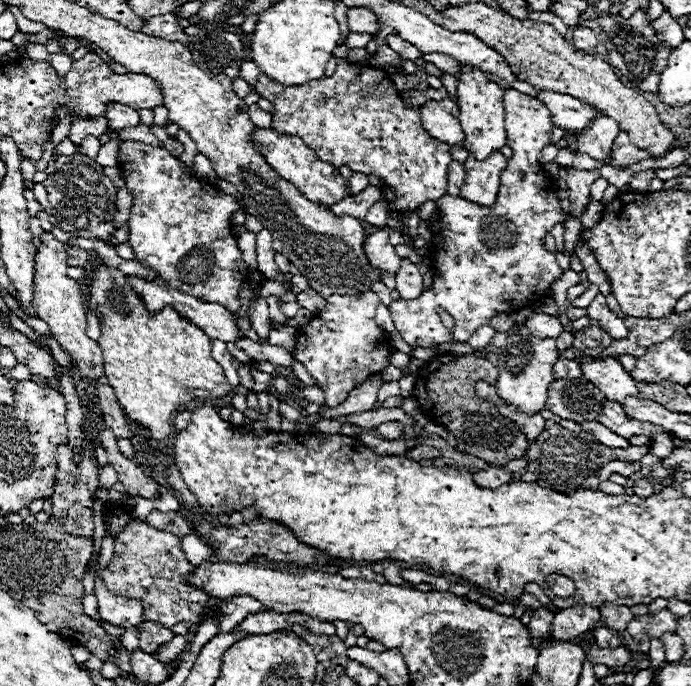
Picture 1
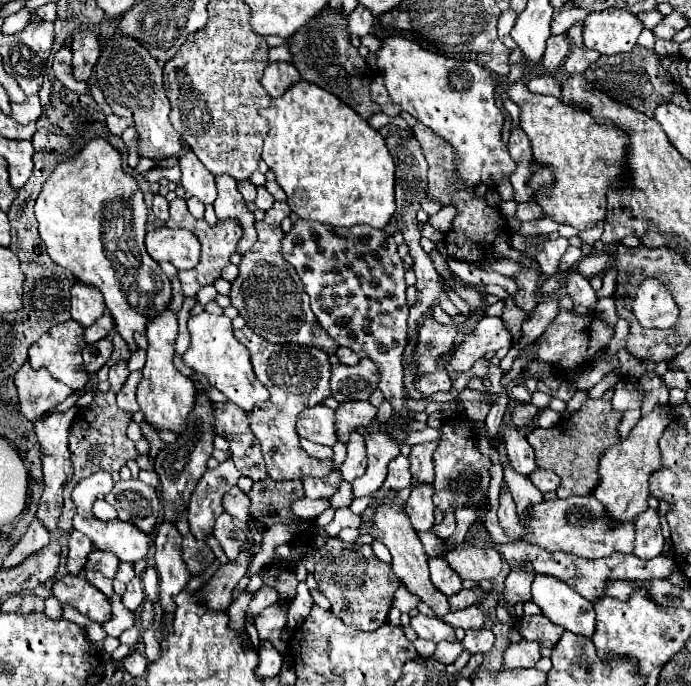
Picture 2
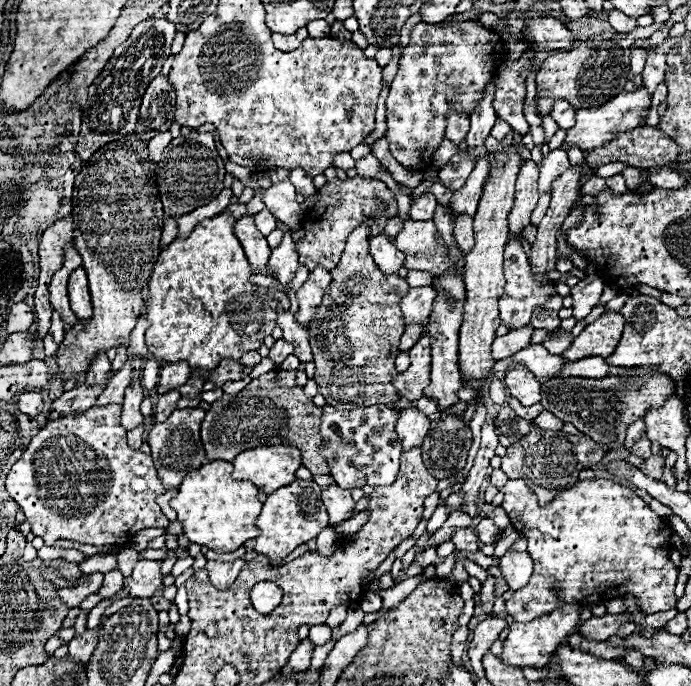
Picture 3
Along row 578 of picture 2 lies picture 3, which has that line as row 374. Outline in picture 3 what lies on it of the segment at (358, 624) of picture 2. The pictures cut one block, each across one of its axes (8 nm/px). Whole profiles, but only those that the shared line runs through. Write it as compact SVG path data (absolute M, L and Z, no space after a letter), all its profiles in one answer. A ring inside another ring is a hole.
M360 226L348 236L340 264L330 274L330 290L324 294L314 322L308 326L318 392L336 410L374 404L394 408L394 402L400 400L392 384L398 376L394 362L404 326L400 298L408 294L410 286L398 274L384 276L380 272L370 254L368 226Z

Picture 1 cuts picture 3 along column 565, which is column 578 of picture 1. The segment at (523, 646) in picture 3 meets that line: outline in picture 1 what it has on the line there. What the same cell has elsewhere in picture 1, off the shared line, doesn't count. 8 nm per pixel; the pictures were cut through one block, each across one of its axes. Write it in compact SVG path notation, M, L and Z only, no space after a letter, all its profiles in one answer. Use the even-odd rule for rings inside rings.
M570 606L566 610L556 612L552 630L550 630L550 642L580 642L586 638L586 634L593 630L600 622L601 615L598 610L590 606Z

